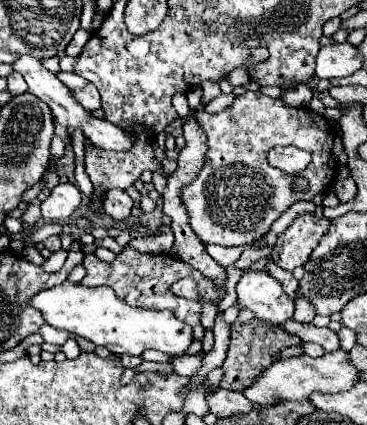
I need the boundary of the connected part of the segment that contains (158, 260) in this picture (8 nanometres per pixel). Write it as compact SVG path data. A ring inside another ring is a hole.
M125 247L121 253L117 253L115 261L111 263L103 263L101 259L97 259L95 253L87 253L83 259L83 265L87 269L87 275L83 277L81 285L85 287L99 287L99 285L107 285L111 287L117 297L121 297L123 301L127 301L133 307L147 307L147 309L169 309L175 313L177 319L189 323L189 325L197 325L199 323L199 313L201 313L201 305L199 301L191 301L191 299L183 299L179 295L175 295L171 291L171 285L179 279L185 277L193 277L197 283L197 291L201 293L203 299L209 301L217 301L219 297L223 297L221 291L217 291L197 269L193 269L189 263L171 257L167 253L139 253L133 247Z

